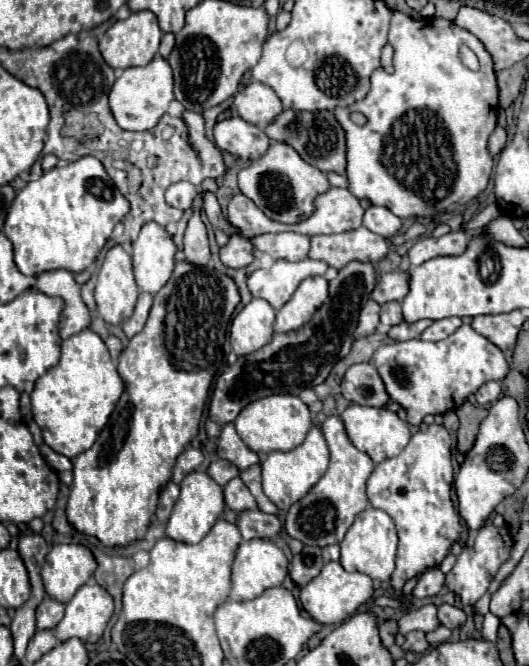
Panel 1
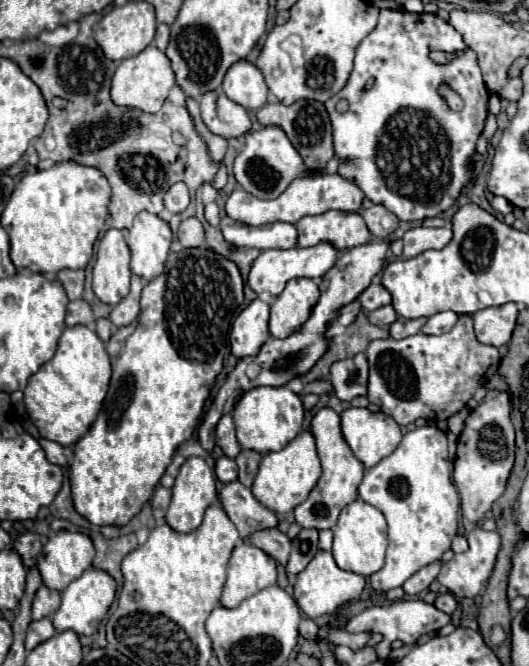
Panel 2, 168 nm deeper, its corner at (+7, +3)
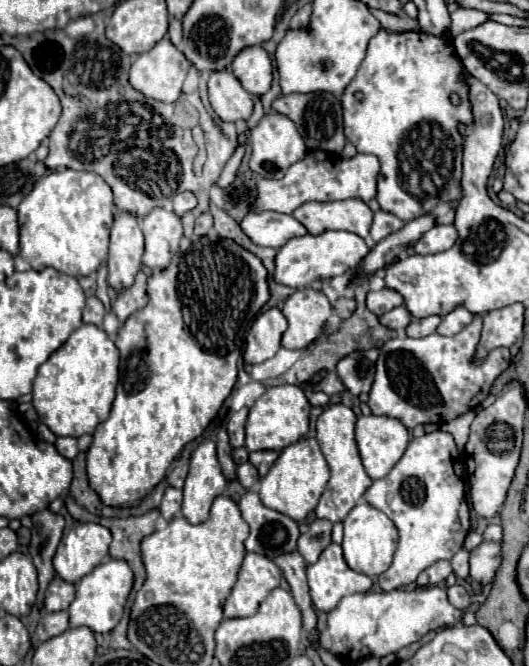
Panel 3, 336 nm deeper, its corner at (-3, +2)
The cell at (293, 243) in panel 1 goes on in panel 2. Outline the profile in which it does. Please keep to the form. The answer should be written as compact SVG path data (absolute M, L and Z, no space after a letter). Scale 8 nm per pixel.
M222 219L220 229L226 237L226 241L238 245L238 247L256 247L260 251L266 249L292 249L298 241L298 231L292 223L268 223L262 227L244 225L242 221Z

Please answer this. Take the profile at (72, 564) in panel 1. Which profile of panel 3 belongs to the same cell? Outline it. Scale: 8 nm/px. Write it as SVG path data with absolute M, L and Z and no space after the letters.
M76 524L62 540L54 554L56 574L76 584L92 568L102 564L108 556L110 530L100 524Z

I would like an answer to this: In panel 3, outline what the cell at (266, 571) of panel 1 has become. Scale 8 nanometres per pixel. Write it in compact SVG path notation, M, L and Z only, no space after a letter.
M248 552L238 572L238 582L224 604L224 616L244 618L254 614L268 592L280 586L280 580L282 570L270 558L264 554Z

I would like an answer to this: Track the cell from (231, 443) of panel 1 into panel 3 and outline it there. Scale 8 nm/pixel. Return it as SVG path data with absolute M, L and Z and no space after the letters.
M242 408L238 412L232 412L232 416L228 418L226 430L228 430L228 436L230 436L230 446L232 448L242 448L244 446L246 416L248 416L248 408Z

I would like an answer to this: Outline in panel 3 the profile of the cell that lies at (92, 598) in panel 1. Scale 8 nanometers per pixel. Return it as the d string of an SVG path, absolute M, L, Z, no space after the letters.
M106 560L76 584L76 598L68 608L70 628L88 626L92 632L110 632L122 618L126 598L132 590L134 574L122 560Z

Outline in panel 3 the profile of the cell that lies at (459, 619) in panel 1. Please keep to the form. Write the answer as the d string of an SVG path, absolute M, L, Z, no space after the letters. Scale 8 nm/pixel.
M458 584L448 588L448 600L458 610L466 610L470 606L470 594L468 594L468 590L464 586L458 586Z

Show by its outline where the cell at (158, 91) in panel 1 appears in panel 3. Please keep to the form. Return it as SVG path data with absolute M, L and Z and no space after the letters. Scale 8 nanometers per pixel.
M164 38L150 52L144 52L134 60L134 64L130 68L130 84L134 90L142 92L146 98L154 98L154 100L172 104L180 96L182 82L184 82L188 70L190 70L190 62L186 62L184 54L180 50L176 50L176 46L168 38Z

